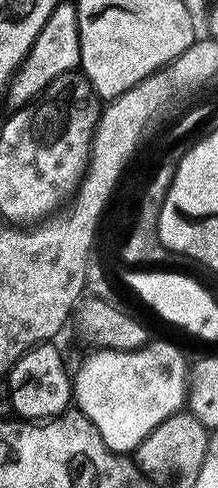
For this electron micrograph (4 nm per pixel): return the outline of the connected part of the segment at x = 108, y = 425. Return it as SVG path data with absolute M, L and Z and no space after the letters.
M149 339L143 348L134 350L110 350L101 348L89 351L89 356L80 364L80 369L74 372L74 404L79 411L98 430L102 442L111 452L121 454L135 453L137 446L158 426L158 422L166 422L175 412L185 407L188 399L188 377L190 375L190 360L180 353L176 344L168 340Z

